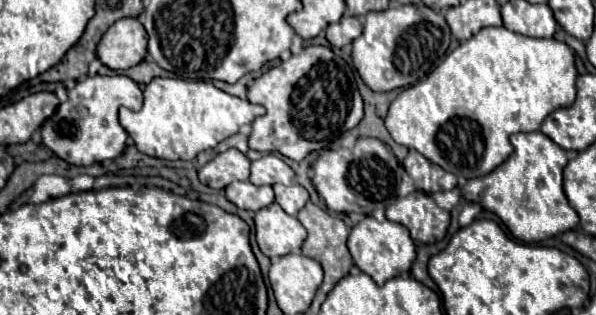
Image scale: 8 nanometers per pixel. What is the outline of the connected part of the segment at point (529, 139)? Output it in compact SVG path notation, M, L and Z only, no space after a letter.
M540 131L516 133L510 143L514 153L486 177L470 179L462 187L462 195L496 213L510 233L524 243L538 243L574 229L580 219L562 189L562 171L568 163L566 151Z

